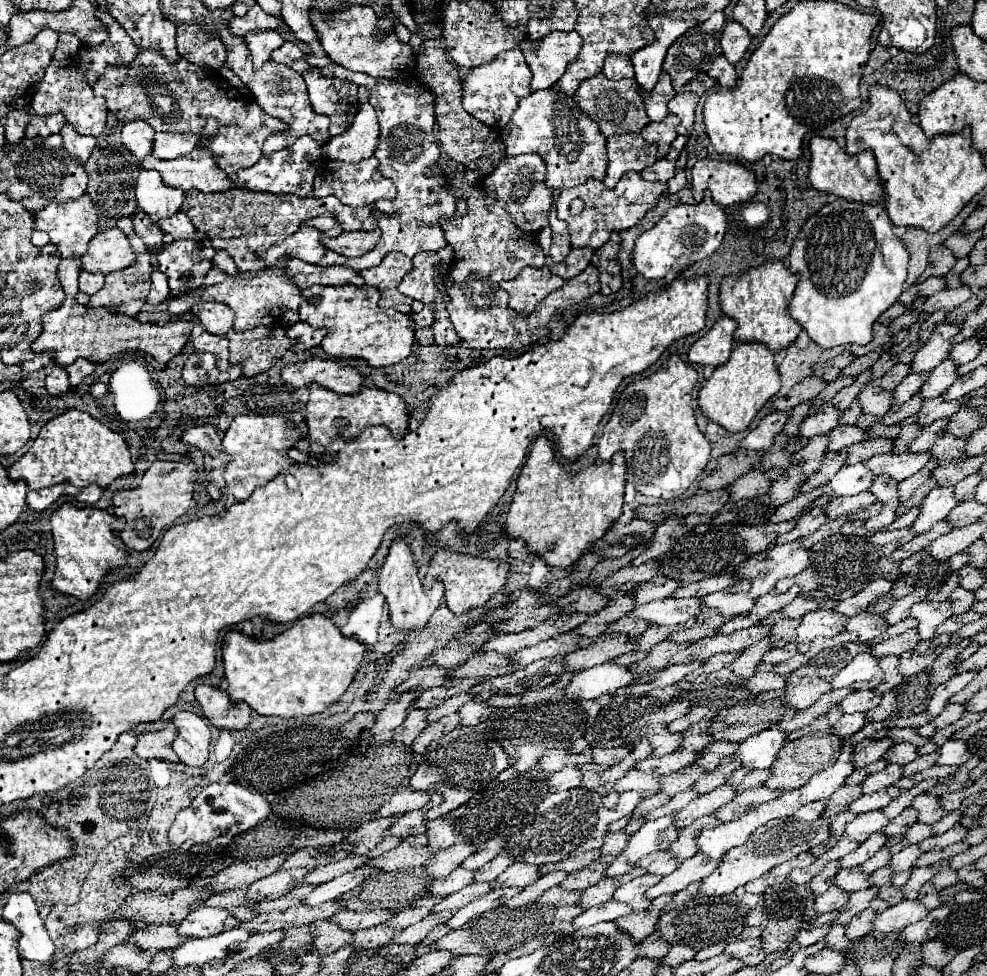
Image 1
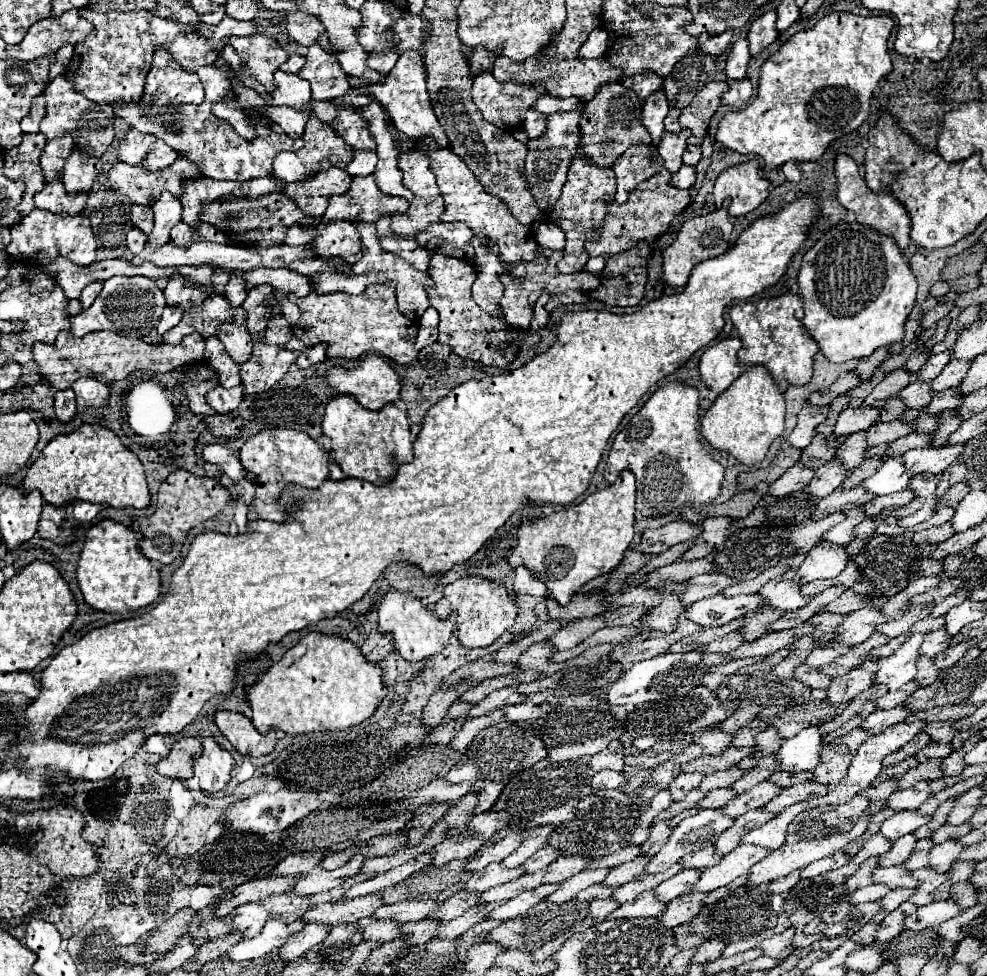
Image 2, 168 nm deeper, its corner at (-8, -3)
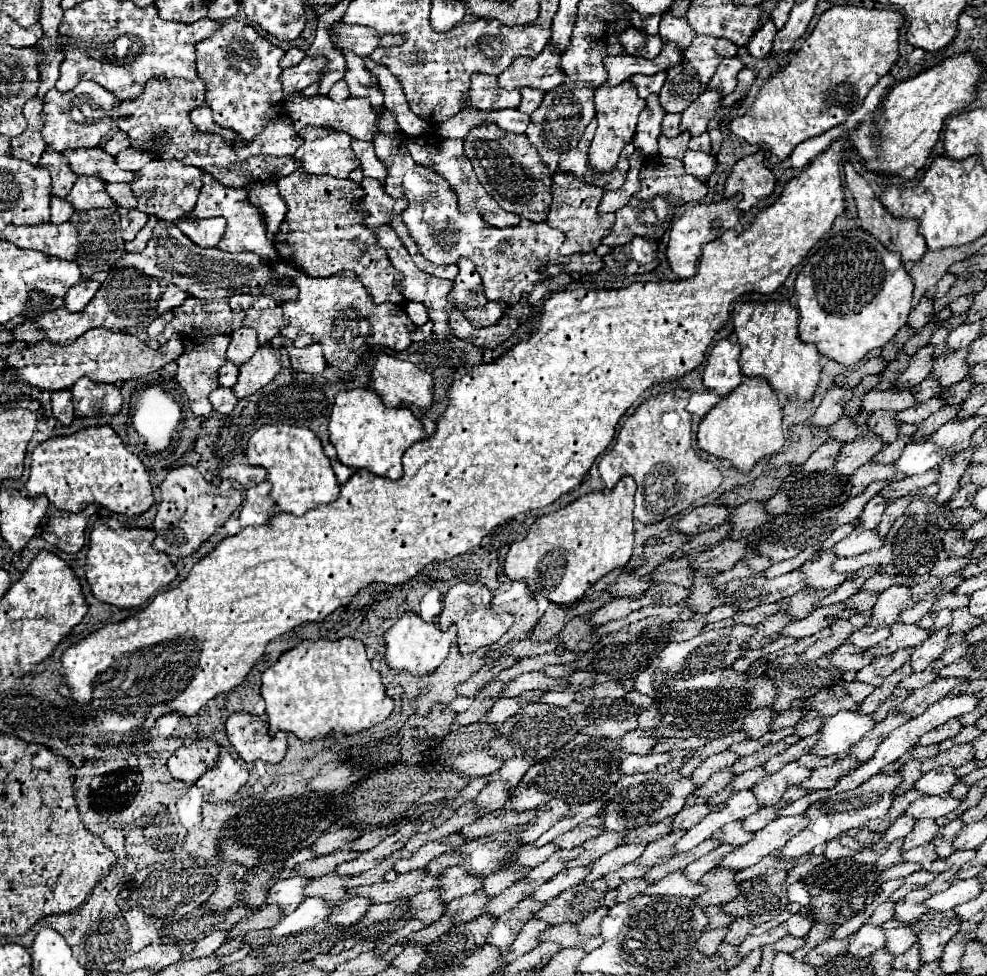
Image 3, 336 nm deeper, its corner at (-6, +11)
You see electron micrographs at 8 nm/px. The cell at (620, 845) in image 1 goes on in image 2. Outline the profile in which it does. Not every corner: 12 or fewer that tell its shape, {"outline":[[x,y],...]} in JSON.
{"outline":[[655,822],[647,842],[639,846],[641,856],[653,854],[665,844],[669,822]]}

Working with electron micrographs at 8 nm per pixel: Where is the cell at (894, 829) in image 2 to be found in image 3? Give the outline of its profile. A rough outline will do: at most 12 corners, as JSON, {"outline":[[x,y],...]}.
{"outline":[[923,796],[905,816],[941,818],[961,806],[961,798]]}

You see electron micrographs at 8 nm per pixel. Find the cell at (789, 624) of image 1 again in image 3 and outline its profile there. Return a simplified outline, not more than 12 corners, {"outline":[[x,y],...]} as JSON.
{"outline":[[861,590],[847,600],[851,610],[865,612],[875,606],[879,594]]}

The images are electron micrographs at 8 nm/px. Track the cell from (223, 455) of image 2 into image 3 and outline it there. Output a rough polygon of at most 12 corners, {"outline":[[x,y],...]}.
{"outline":[[233,464],[221,478],[251,488],[267,480],[267,472],[255,466]]}

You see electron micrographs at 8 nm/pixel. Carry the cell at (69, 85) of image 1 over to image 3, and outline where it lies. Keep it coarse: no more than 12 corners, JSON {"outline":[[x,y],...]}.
{"outline":[[95,82],[45,94],[43,140],[55,152],[95,148],[115,96]]}

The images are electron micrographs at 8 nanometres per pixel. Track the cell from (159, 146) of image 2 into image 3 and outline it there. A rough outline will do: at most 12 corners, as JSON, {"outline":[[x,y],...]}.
{"outline":[[123,150],[115,162],[129,172],[141,170],[153,158],[137,154],[137,150]]}

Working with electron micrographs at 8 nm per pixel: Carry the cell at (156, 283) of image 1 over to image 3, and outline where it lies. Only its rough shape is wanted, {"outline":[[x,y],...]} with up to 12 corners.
{"outline":[[173,314],[155,318],[147,328],[147,334],[153,344],[157,344],[159,334],[165,324],[171,322]]}

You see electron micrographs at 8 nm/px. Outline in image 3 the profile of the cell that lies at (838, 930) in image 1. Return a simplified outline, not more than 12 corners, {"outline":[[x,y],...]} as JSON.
{"outline":[[893,902],[881,904],[873,916],[871,924],[885,924],[895,918]]}

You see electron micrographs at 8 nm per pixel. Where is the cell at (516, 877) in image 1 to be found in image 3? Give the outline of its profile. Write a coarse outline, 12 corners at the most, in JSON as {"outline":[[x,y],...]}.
{"outline":[[605,832],[585,842],[583,854],[567,862],[589,866],[625,844],[625,832]]}

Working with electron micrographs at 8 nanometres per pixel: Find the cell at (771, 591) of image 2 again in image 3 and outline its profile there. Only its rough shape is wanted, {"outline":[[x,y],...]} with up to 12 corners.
{"outline":[[819,552],[803,564],[809,588],[835,588],[847,574],[833,572],[837,556]]}

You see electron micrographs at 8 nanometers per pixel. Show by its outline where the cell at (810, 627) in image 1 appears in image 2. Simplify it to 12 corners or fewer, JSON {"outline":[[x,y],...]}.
{"outline":[[861,608],[843,616],[835,628],[841,646],[867,640],[877,624],[879,610]]}

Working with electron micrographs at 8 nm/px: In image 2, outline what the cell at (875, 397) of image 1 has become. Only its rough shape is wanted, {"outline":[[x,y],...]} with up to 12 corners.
{"outline":[[913,382],[897,394],[907,408],[927,406],[929,382]]}

